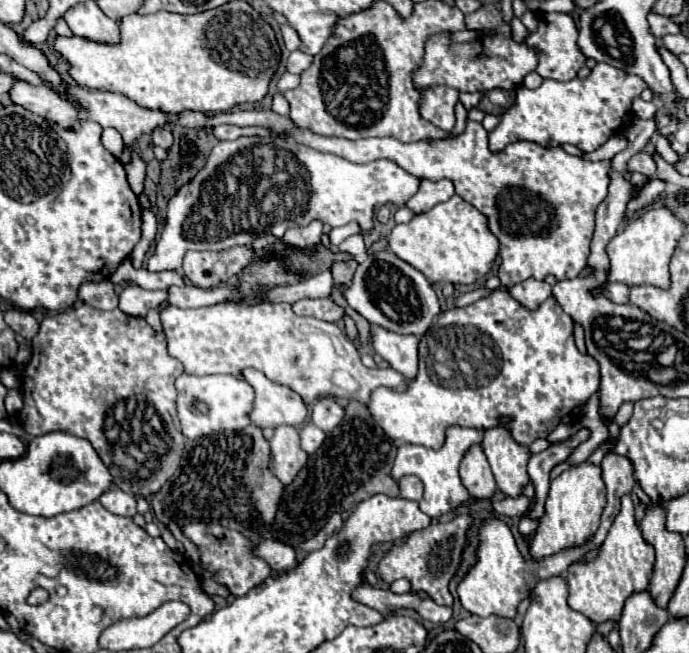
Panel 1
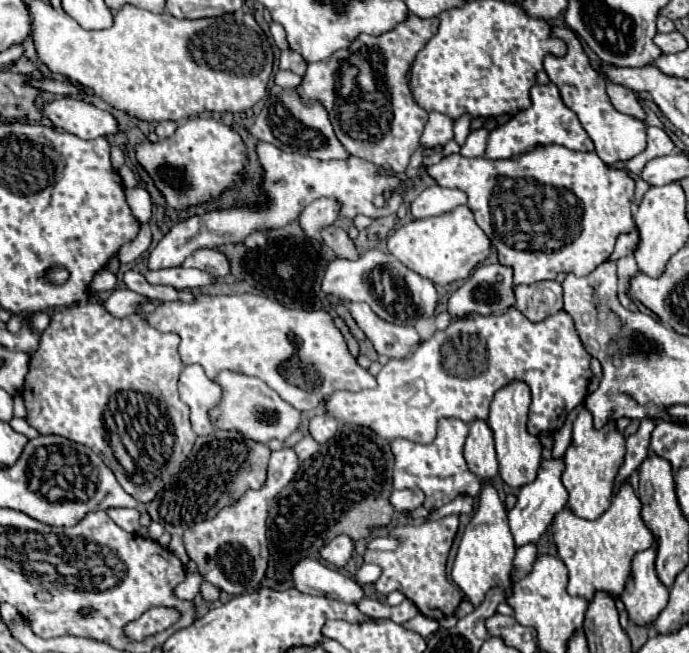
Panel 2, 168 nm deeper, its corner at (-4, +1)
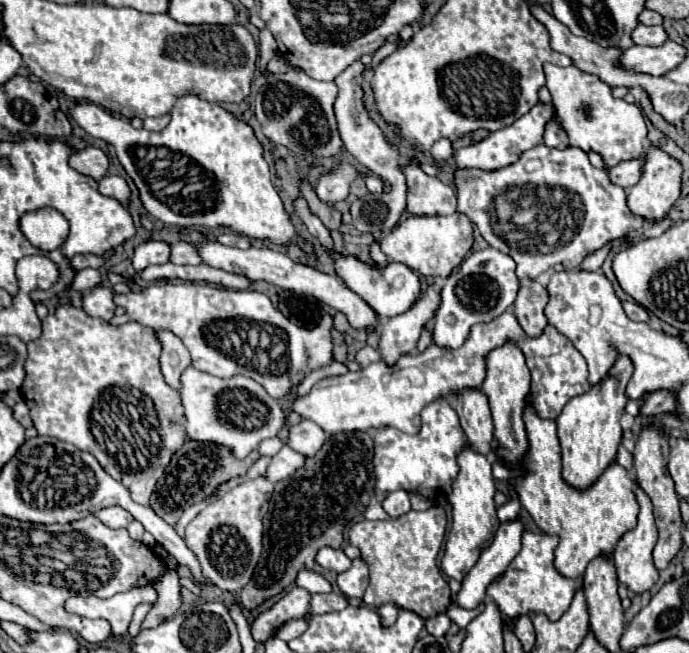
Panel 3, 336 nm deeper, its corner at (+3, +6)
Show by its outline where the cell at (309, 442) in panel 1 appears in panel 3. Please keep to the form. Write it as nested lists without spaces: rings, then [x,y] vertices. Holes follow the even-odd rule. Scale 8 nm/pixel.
[[[284,445],[284,447],[278,451],[278,455],[272,457],[272,461],[270,461],[264,477],[266,477],[268,481],[272,481],[272,483],[278,483],[278,481],[286,479],[288,475],[294,475],[302,465],[304,465],[304,455],[296,453],[296,451],[290,449],[288,445]]]

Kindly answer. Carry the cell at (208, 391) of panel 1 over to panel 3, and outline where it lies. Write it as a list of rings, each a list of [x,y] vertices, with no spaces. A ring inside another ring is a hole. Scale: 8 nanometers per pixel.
[[[158,329],[154,331],[156,339],[162,345],[162,353],[160,353],[160,371],[164,375],[164,381],[178,389],[178,377],[180,373],[190,365],[190,355],[188,349],[184,347],[184,343],[168,329]]]

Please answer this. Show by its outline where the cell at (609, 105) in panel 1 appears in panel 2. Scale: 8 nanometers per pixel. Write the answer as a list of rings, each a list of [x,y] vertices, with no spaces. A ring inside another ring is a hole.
[[[551,82],[545,86],[535,84],[531,88],[531,108],[517,112],[509,122],[505,122],[503,126],[497,126],[489,134],[485,156],[489,160],[505,160],[505,158],[519,156],[537,144],[551,144],[551,142],[563,144],[563,146],[567,146],[571,150],[579,150],[579,152],[595,150],[587,132],[583,132],[583,128],[579,128],[579,120],[577,120],[575,112],[571,112],[571,108],[567,108],[563,104],[563,98],[559,96],[559,88],[555,88],[555,84],[551,84]]]

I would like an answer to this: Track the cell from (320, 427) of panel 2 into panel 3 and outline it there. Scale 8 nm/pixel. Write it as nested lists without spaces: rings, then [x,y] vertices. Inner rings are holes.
[[[302,419],[300,423],[290,427],[286,445],[306,457],[312,457],[324,445],[324,439],[326,439],[326,433],[316,423]]]

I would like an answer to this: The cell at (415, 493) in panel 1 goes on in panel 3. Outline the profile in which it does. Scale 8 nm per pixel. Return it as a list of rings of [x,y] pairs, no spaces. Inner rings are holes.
[[[402,489],[390,493],[390,495],[384,499],[382,507],[384,507],[384,511],[386,511],[392,519],[396,519],[396,517],[408,513],[408,511],[410,511],[410,499],[408,499],[408,493],[402,491]]]

